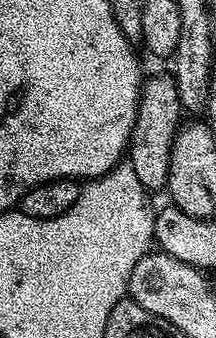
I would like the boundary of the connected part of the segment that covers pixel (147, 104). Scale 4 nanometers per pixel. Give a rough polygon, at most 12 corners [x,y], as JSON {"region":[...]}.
{"region":[[144,83],[127,162],[164,191],[183,111],[177,83]]}

